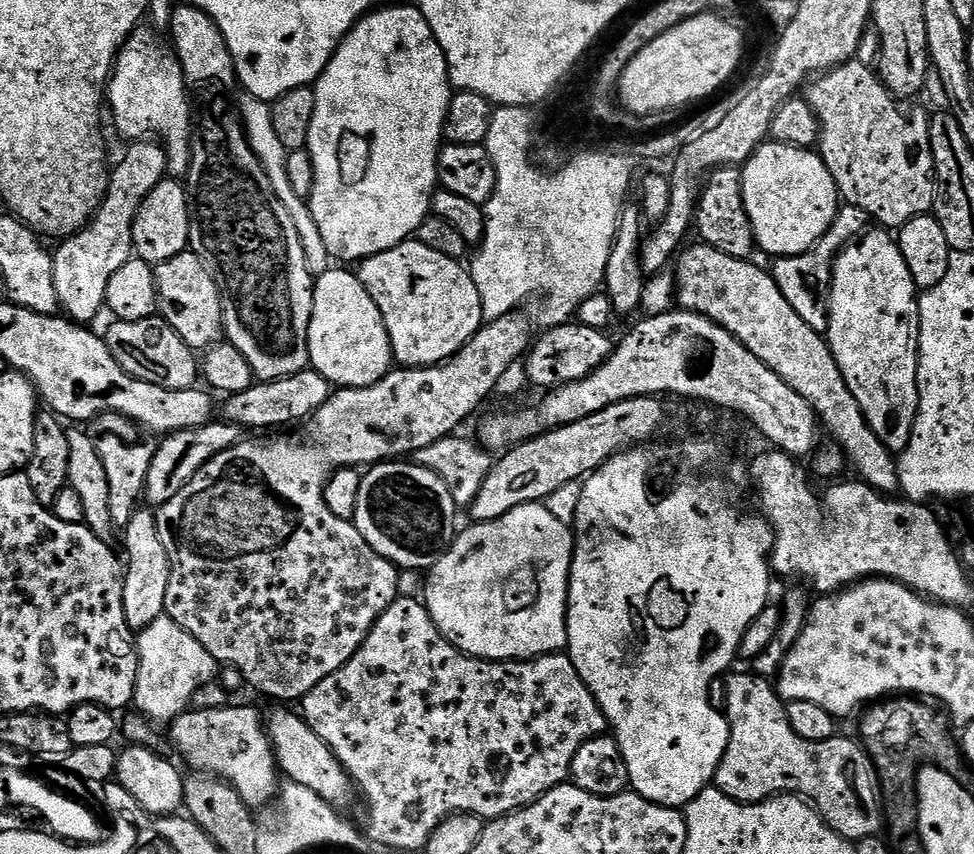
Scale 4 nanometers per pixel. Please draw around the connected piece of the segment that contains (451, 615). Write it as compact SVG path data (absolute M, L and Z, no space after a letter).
M543 503L523 504L510 510L502 518L469 523L469 528L459 533L440 561L430 570L422 589L422 600L432 615L438 630L454 647L466 656L482 660L535 660L537 656L560 654L568 647L568 579L572 573L572 553L574 551L574 532L569 525L563 524Z

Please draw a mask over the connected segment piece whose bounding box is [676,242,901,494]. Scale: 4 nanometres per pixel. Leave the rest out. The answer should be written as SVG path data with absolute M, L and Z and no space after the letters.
M697 243L697 248L687 248L679 257L680 266L676 268L678 283L678 304L685 312L697 312L710 318L716 324L721 324L731 336L738 338L744 346L756 358L766 362L786 386L798 390L802 398L810 402L810 406L820 417L823 427L833 436L835 443L844 451L847 463L856 467L855 475L864 483L882 494L896 494L901 491L900 478L898 476L897 457L890 449L874 434L862 406L858 406L858 398L854 398L852 391L846 386L846 378L842 378L842 370L834 358L832 348L828 345L827 339L821 333L815 332L786 302L786 294L778 290L778 282L771 272L760 270L752 264L751 259L739 260L730 254L722 254L722 250L711 248L709 244Z

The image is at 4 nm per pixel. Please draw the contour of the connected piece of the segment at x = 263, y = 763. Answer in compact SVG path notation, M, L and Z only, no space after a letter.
M200 708L197 712L185 710L171 721L170 737L175 751L189 764L189 769L207 772L220 777L227 784L233 784L249 808L259 810L263 804L271 805L282 783L281 773L276 763L276 751L272 749L272 739L268 737L265 717L259 716L252 708Z

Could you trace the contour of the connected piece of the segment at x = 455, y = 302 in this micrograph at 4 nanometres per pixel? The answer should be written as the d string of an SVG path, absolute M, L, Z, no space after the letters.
M409 238L382 254L367 256L358 264L358 275L362 286L374 298L384 319L388 337L392 343L392 354L397 365L406 368L428 368L431 364L442 364L462 346L469 344L486 321L482 310L482 298L471 271L461 261L432 250L421 240Z

